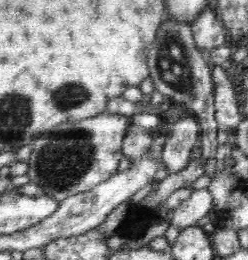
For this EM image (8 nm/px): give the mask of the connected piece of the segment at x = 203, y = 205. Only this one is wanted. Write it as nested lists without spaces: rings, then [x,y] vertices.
[[[197,189],[177,210],[170,221],[171,226],[187,229],[214,210],[214,200],[208,189]]]

